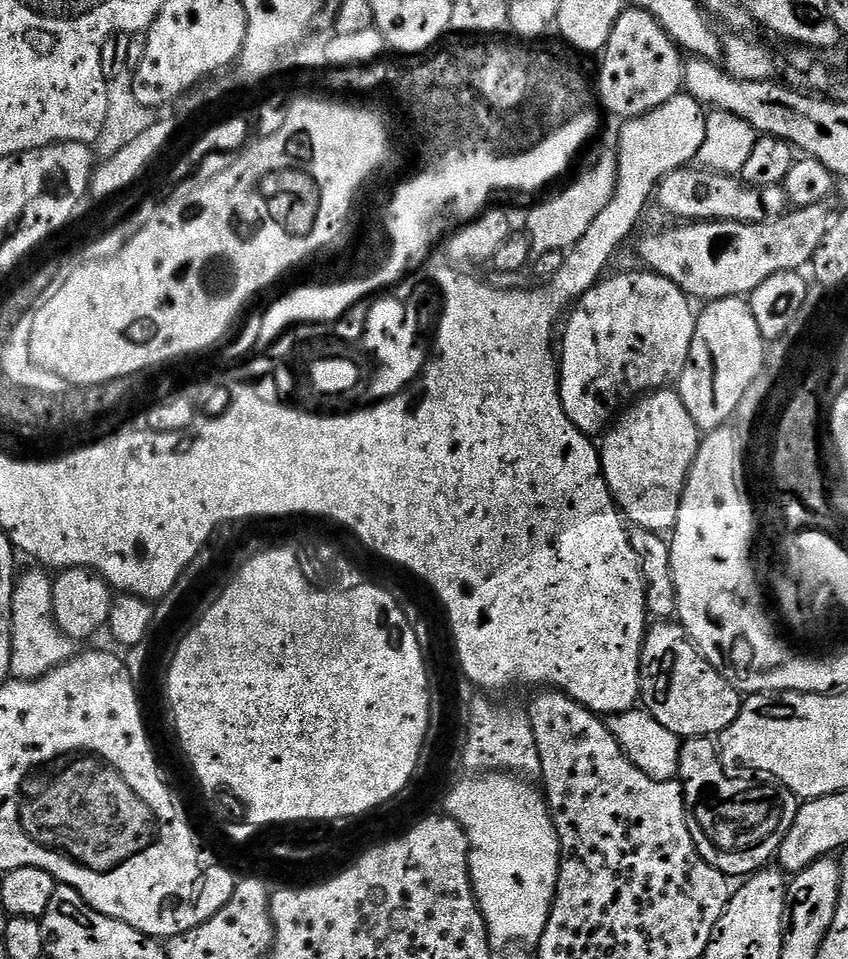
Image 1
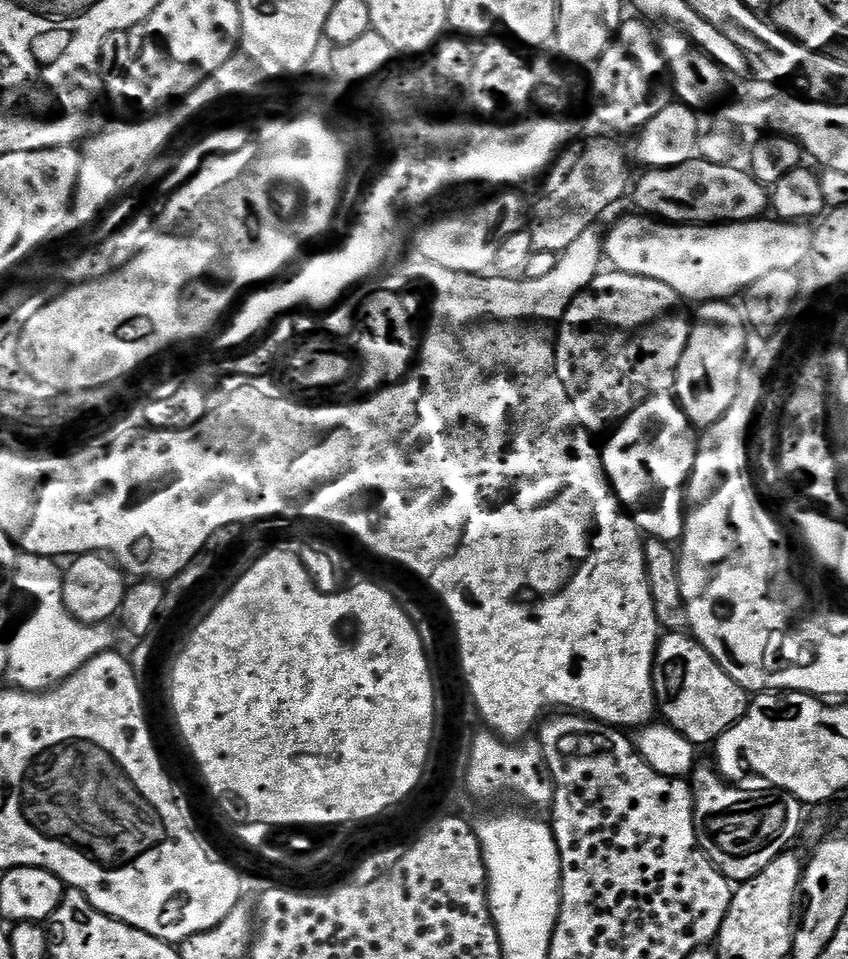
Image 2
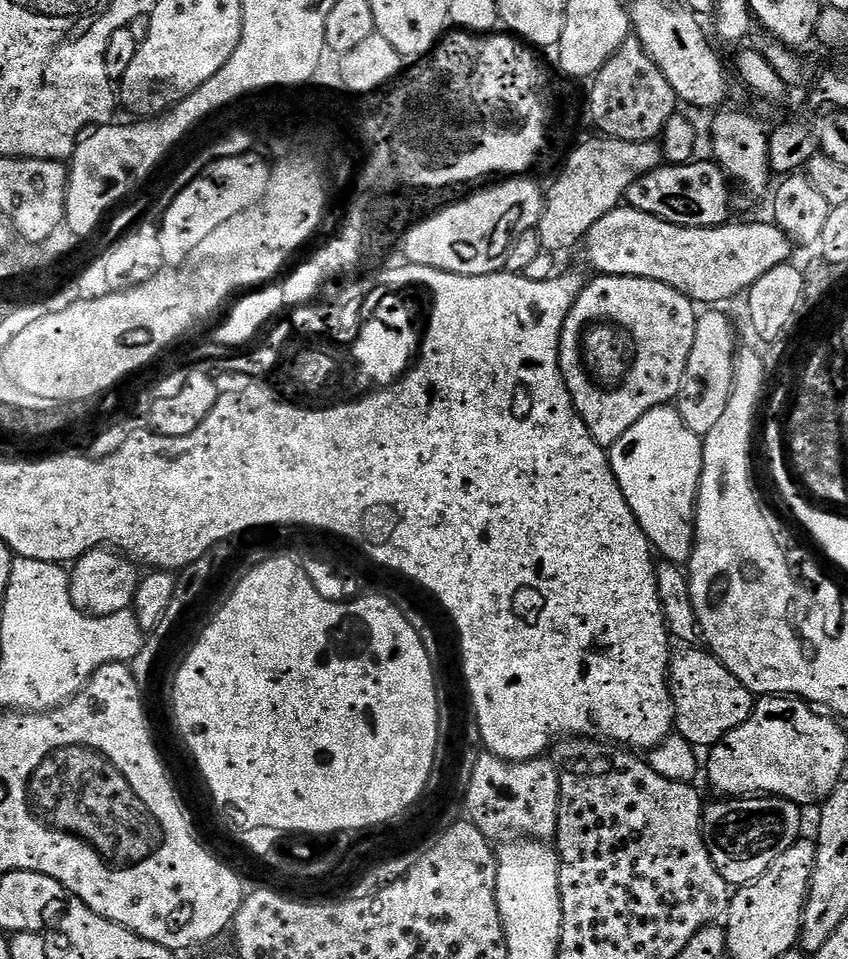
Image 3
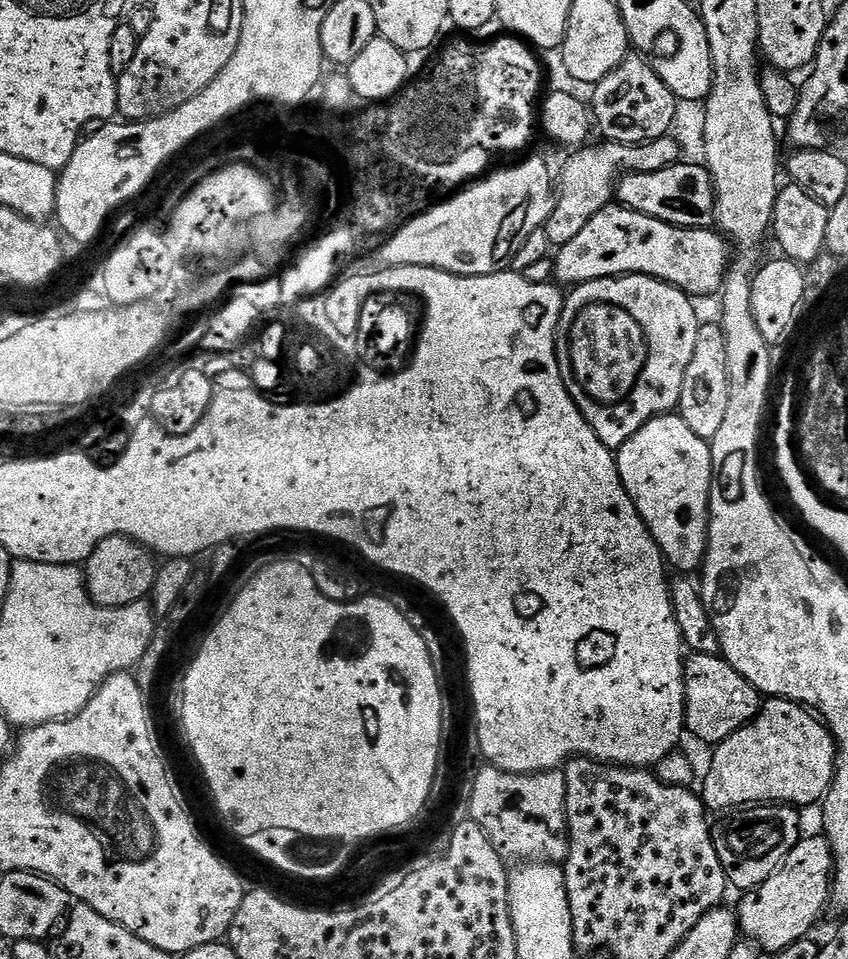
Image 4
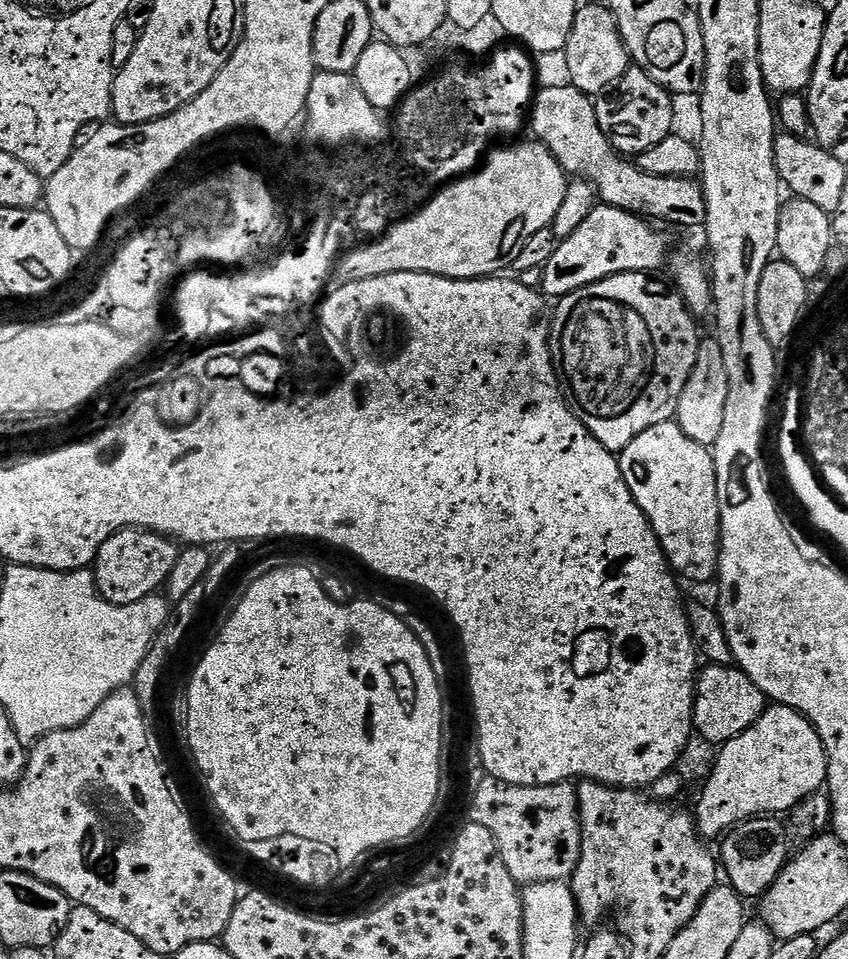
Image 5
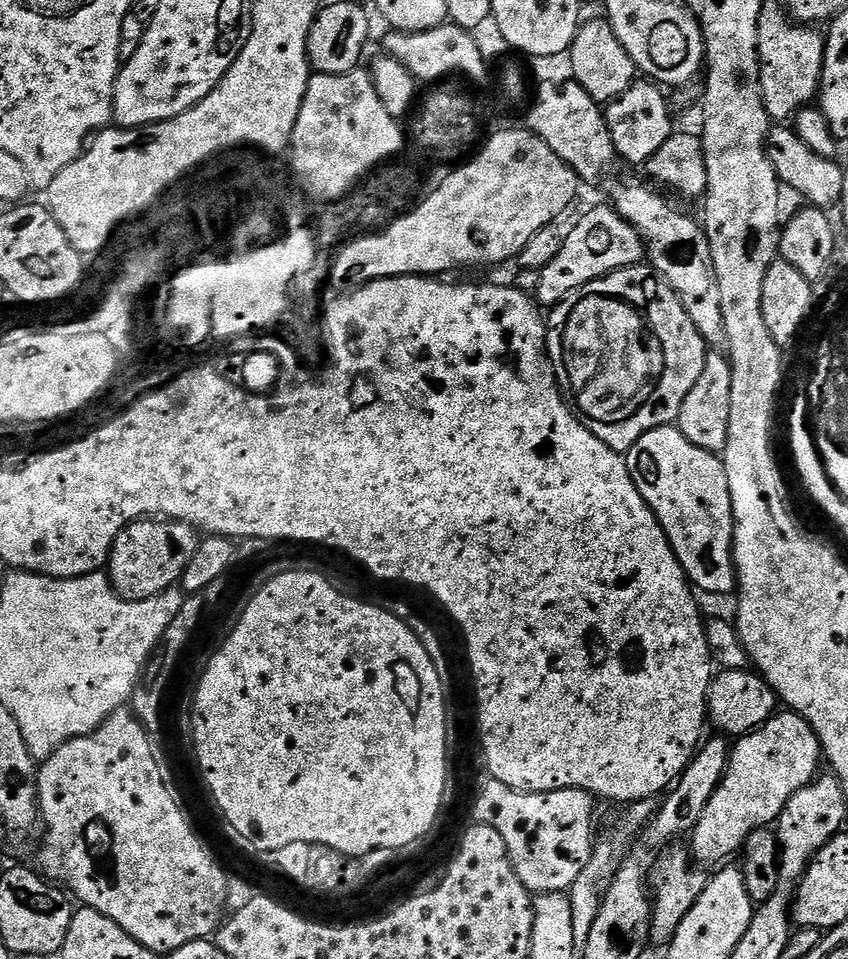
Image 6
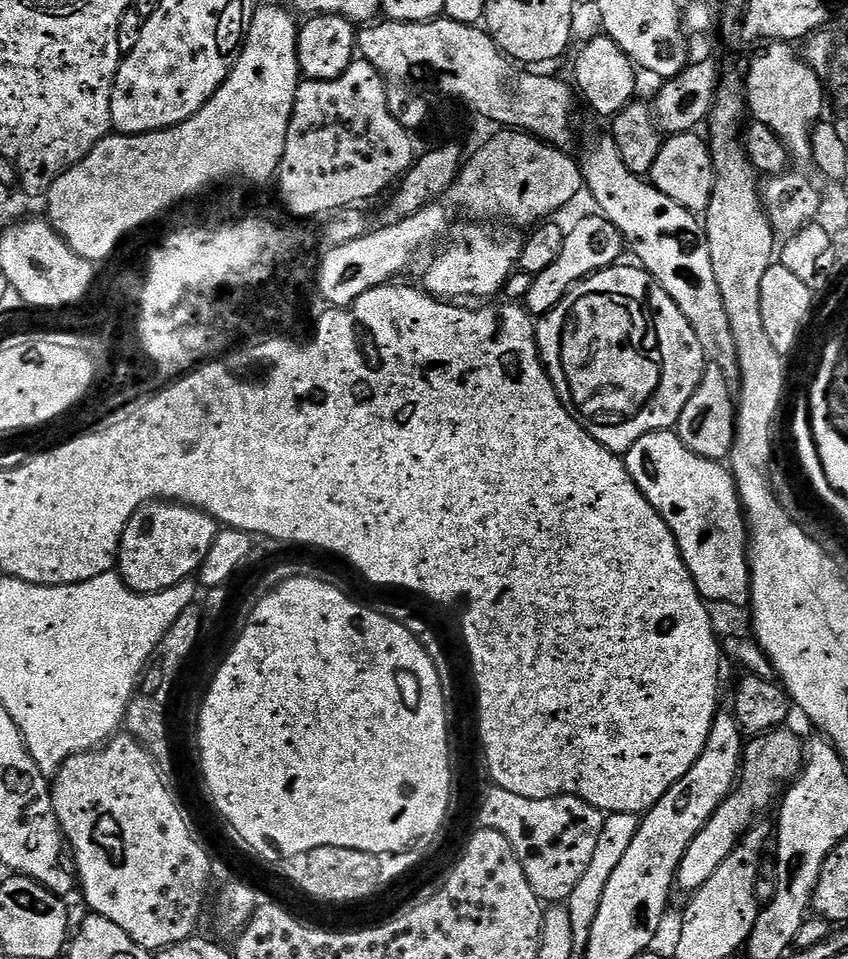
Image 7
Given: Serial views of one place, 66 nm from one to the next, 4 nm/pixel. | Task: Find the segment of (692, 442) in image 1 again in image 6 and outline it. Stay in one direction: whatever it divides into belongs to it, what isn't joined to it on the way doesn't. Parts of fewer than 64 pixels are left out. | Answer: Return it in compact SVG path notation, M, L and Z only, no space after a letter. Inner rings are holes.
M676 426L644 432L642 438L638 438L638 442L634 442L634 446L626 453L626 459L630 478L634 478L634 486L638 486L642 498L658 518L684 575L699 591L701 588L716 596L724 596L727 592L735 593L738 581L732 557L732 539L736 523L732 517L730 482L726 482L723 459L717 453L694 446L694 442L690 442L690 438L686 438Z

